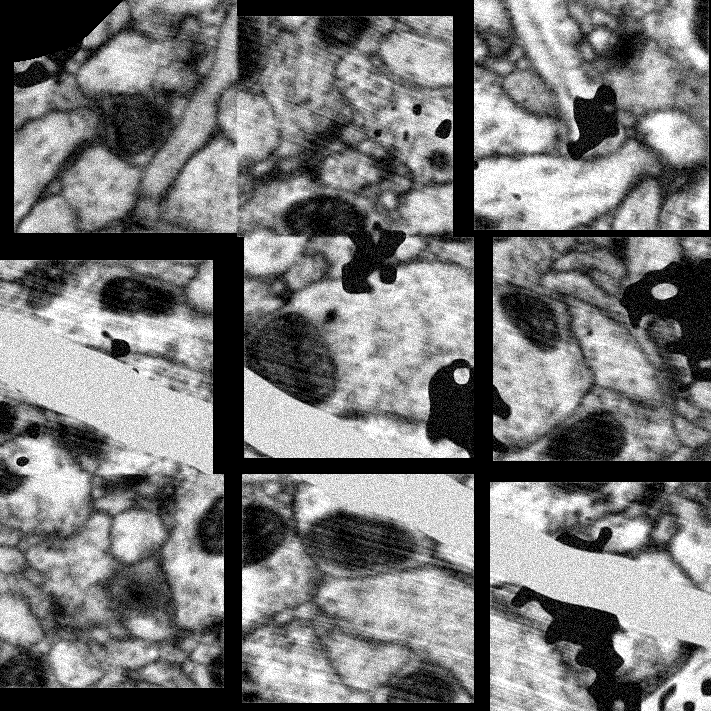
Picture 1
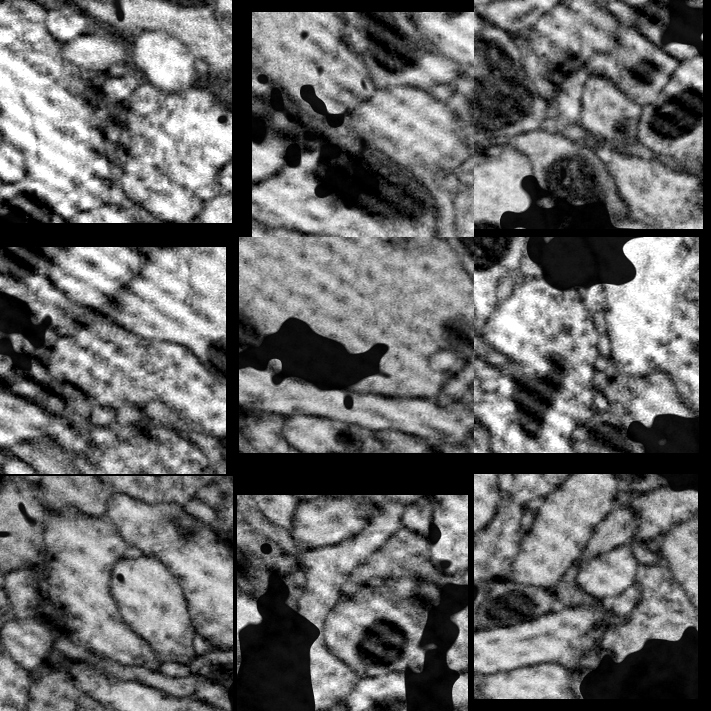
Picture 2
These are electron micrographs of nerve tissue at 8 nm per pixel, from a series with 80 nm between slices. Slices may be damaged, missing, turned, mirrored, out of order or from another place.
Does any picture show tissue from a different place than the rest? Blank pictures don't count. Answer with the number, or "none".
none

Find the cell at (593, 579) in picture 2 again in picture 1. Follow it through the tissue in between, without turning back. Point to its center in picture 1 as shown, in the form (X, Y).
(49, 227)

